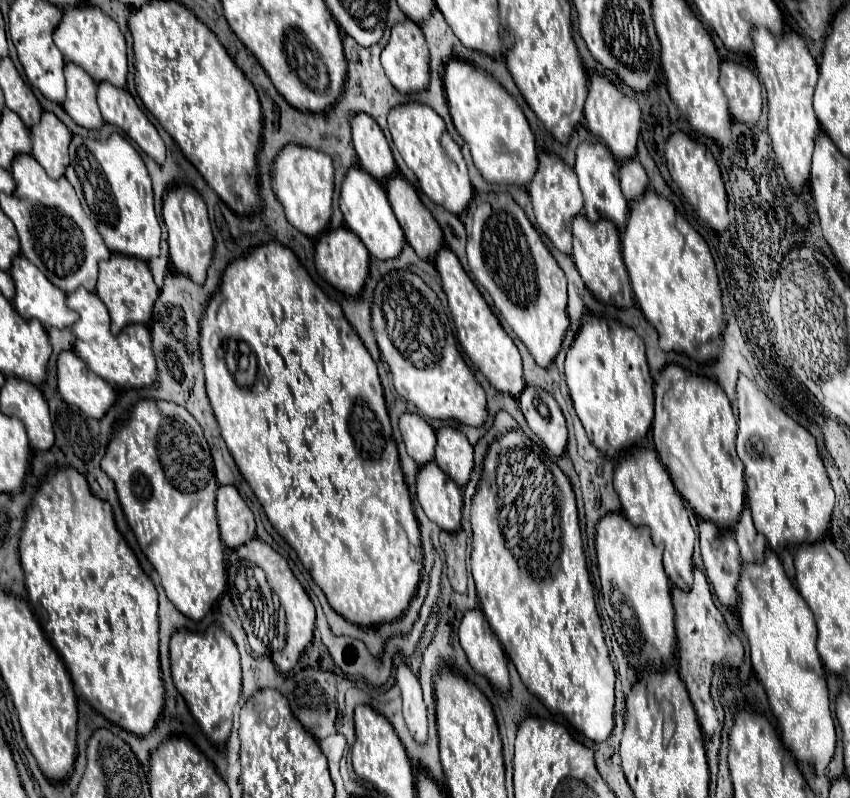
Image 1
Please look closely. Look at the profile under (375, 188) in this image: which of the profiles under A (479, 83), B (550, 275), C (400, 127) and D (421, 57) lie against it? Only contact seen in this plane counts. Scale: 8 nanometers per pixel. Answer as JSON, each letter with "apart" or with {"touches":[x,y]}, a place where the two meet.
{"A":"apart","B":"apart","C":"apart","D":"apart"}

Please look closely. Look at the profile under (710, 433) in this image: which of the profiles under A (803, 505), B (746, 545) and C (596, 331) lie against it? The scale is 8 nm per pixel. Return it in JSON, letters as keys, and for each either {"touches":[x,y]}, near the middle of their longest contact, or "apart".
{"A":{"touches":[744,480]},"B":{"touches":[738,518]},"C":{"touches":[653,408]}}

